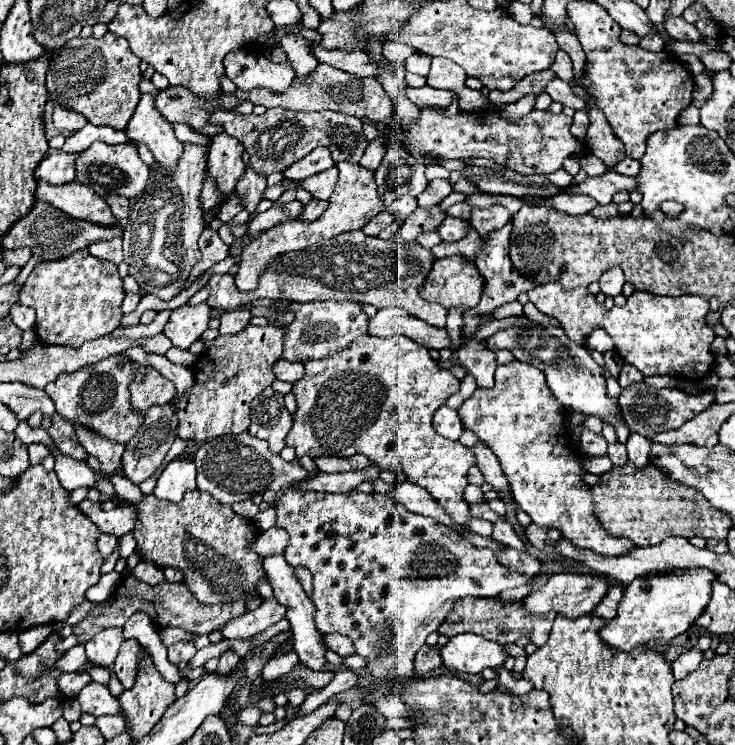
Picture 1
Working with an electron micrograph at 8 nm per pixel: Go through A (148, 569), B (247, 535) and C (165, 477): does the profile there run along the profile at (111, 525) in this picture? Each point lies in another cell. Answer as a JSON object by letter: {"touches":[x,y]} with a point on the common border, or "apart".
{"A":"apart","B":{"touches":[136,517]},"C":"apart"}

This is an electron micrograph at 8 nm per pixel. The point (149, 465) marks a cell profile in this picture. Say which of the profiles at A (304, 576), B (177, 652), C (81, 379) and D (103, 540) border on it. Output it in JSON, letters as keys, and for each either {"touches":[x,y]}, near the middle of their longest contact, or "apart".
{"A":"apart","B":"apart","C":{"touches":[137,431]},"D":"apart"}

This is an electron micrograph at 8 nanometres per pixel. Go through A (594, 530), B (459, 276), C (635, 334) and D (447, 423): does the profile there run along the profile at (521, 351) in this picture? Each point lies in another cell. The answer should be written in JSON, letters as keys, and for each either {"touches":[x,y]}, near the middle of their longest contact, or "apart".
{"A":{"touches":[545,380]},"B":"apart","C":{"touches":[570,338]},"D":"apart"}

